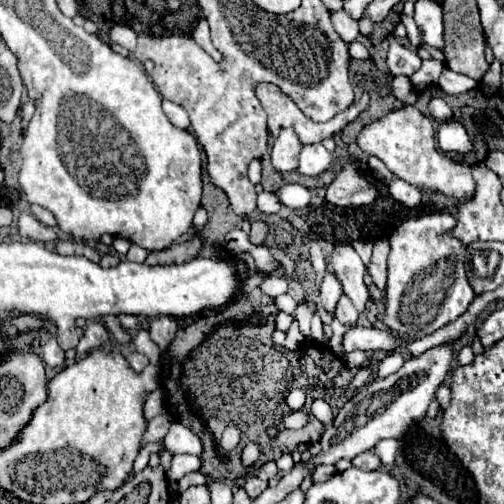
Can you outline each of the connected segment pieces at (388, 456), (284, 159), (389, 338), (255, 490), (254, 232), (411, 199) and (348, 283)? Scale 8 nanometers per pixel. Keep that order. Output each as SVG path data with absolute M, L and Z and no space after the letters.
M381 440L373 450L379 454L381 462L385 466L391 466L393 460L395 460L396 454L399 449L399 444L397 440Z
M285 128L273 144L271 150L271 162L273 168L279 172L295 172L297 170L297 162L299 162L299 152L301 152L301 142L295 136L295 132L291 128Z
M355 326L345 334L345 352L353 352L353 350L363 350L363 352L371 352L371 350L393 350L403 342L401 336L395 336L391 330L377 330L377 328L361 328Z
M247 476L247 480L245 480L245 486L243 486L243 488L247 490L247 494L249 494L251 498L257 498L257 496L267 488L267 482L259 480L257 476Z
M255 222L251 224L251 238L253 238L253 244L263 244L265 238L269 234L269 228L263 224L263 222Z
M399 178L389 184L389 192L403 206L417 206L421 202L421 192L415 186L411 186Z
M339 244L333 250L331 262L333 262L331 264L333 274L343 284L343 292L351 298L357 312L363 314L367 310L367 304L369 304L369 290L363 282L365 266L363 266L359 254L349 244Z

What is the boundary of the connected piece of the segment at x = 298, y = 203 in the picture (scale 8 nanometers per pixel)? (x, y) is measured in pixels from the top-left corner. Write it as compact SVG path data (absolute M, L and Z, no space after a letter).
M297 183L285 184L275 194L281 200L281 204L285 204L289 208L305 208L311 198L309 190Z

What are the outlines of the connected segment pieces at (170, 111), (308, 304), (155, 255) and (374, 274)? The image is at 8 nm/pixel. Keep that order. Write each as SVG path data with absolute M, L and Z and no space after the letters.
M163 100L163 110L165 110L165 114L169 116L169 120L177 128L185 128L185 130L189 128L189 116L187 116L187 112L179 104L175 104L171 100Z
M309 298L301 300L301 302L297 304L297 308L295 308L295 320L298 322L301 334L303 334L306 339L310 338L311 318L313 318L313 314L315 314L315 308L317 308L315 302L309 300Z
M191 238L191 240L185 240L183 244L175 244L171 248L165 248L165 250L159 250L159 252L149 252L145 264L147 266L167 266L167 264L183 264L187 260L191 260L197 250L201 248L201 242L197 238Z
M387 240L375 242L373 258L369 264L369 274L373 278L373 284L379 290L385 290L385 282L387 282L387 254L389 254L389 242Z

